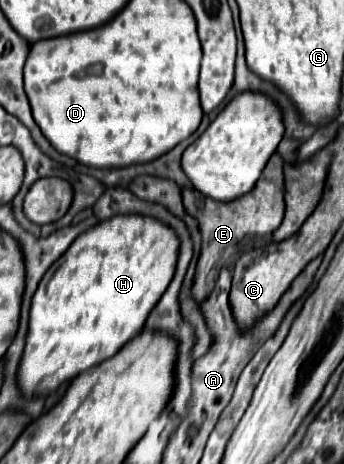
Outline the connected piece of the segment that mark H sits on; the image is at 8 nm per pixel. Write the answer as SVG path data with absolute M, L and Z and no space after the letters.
M114 216L80 234L68 252L64 252L64 256L48 268L44 280L40 280L38 290L32 296L26 346L16 374L22 396L46 398L56 392L62 382L76 378L80 372L98 366L106 358L112 358L126 342L138 336L146 324L148 312L152 312L156 300L160 300L174 276L172 268L176 268L176 258L176 234L154 218Z

